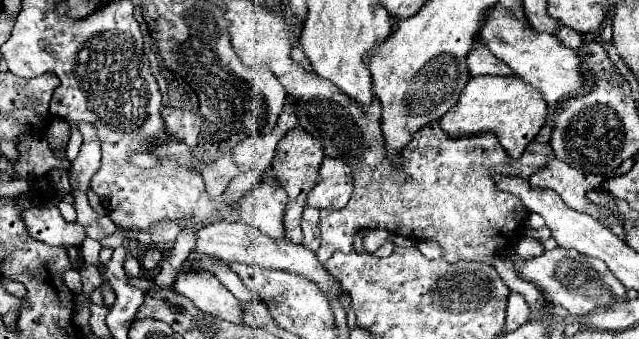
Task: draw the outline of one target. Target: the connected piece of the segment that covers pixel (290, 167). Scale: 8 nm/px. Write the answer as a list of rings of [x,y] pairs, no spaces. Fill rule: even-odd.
[[[298,129],[288,131],[288,135],[284,135],[284,139],[280,139],[280,143],[276,147],[272,169],[274,169],[274,175],[278,177],[280,185],[288,193],[288,205],[286,205],[286,211],[284,211],[284,231],[286,231],[286,237],[292,243],[302,243],[300,219],[302,219],[302,211],[304,211],[304,205],[306,205],[306,195],[316,185],[318,169],[320,169],[322,159],[324,159],[324,149],[306,131],[298,131]]]

